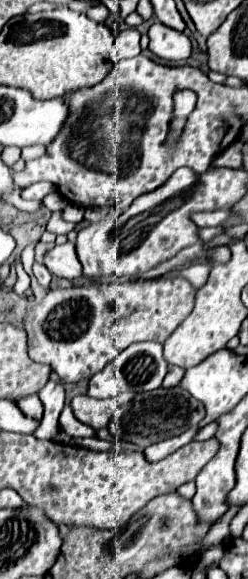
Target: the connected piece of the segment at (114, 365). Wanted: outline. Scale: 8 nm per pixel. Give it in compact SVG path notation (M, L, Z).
M144 341L144 343L134 343L128 349L124 349L110 365L106 365L102 371L98 371L88 385L88 395L94 399L106 399L106 397L116 397L118 393L124 391L154 391L162 385L164 375L166 375L168 363L162 357L162 345L154 341Z

